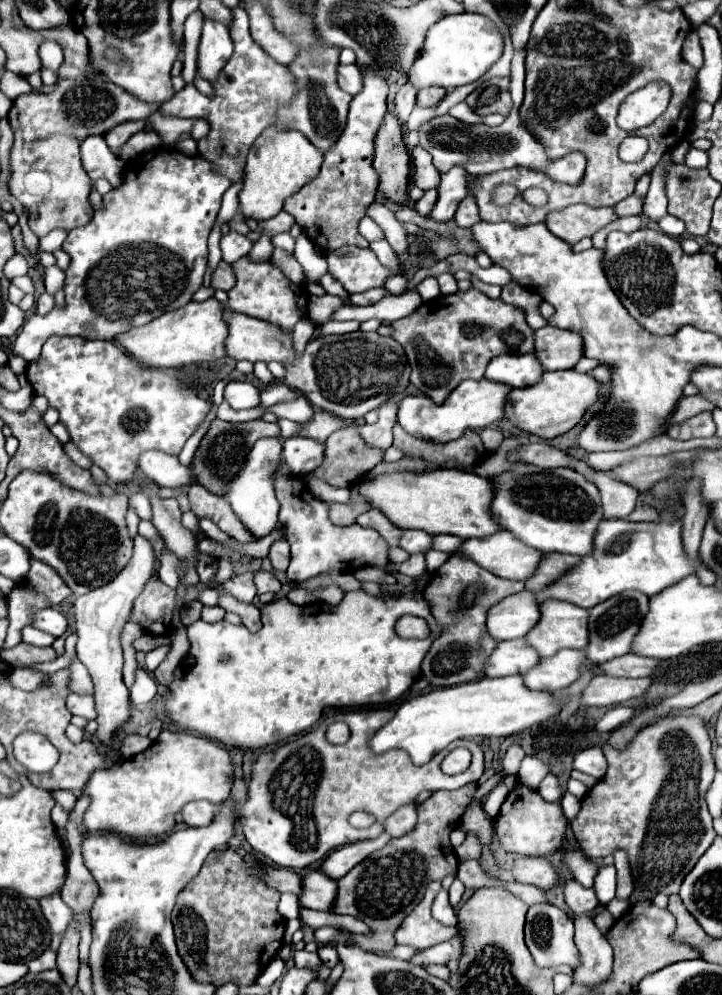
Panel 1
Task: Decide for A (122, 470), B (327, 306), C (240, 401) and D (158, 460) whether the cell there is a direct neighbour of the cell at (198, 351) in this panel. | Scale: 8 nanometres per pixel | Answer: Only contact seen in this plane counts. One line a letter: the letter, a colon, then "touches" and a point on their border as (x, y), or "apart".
A: touches (139, 360)
B: apart
C: apart
D: apart

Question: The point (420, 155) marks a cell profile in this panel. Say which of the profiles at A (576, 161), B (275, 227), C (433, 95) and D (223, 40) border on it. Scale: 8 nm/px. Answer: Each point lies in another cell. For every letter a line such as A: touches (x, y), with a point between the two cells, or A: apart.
A: touches (431, 157)
B: apart
C: apart
D: apart

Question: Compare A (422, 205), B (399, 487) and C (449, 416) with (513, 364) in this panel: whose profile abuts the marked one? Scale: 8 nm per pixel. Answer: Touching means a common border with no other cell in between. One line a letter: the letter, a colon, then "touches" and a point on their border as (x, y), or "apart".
A: apart
B: apart
C: touches (499, 381)

